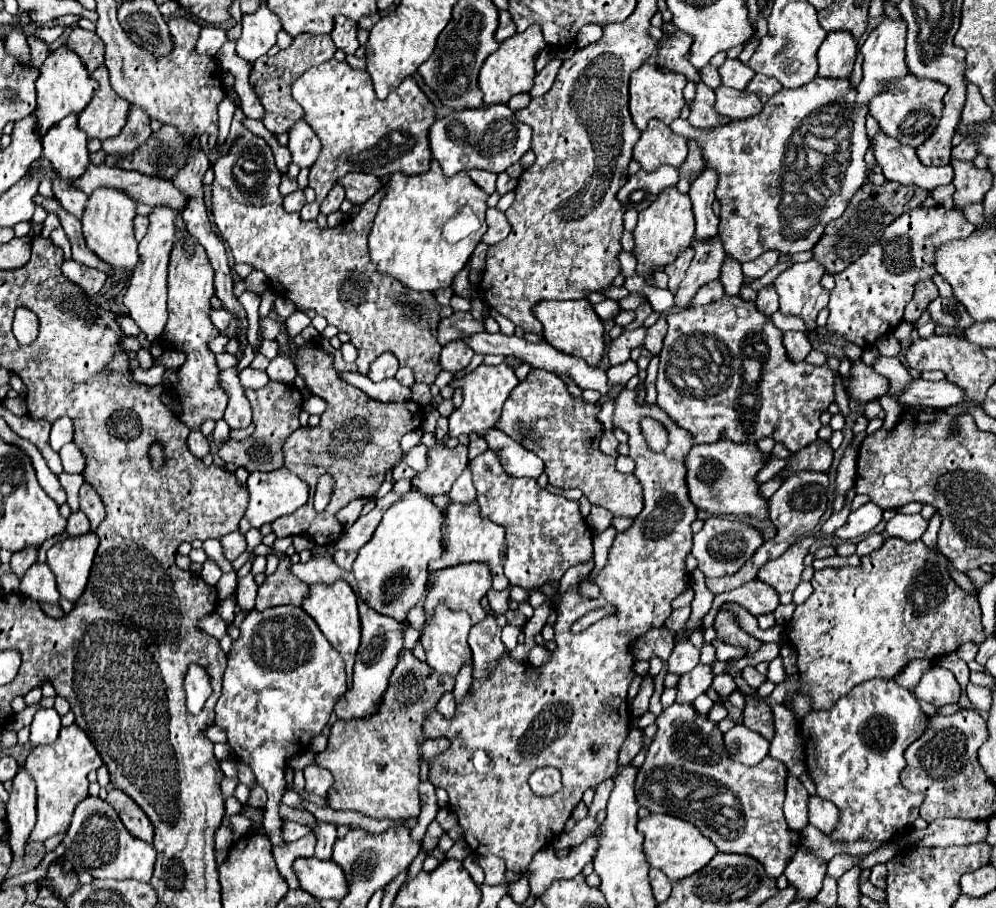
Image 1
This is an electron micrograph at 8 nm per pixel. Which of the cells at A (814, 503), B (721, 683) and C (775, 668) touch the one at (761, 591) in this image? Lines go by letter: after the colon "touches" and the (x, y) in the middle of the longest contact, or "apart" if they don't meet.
A: touches (737, 587)
B: apart
C: apart

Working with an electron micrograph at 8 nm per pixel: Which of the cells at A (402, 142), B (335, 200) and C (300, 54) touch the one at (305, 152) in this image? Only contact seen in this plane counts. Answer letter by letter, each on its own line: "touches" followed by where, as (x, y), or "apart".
A: touches (317, 137)
B: apart
C: touches (293, 124)

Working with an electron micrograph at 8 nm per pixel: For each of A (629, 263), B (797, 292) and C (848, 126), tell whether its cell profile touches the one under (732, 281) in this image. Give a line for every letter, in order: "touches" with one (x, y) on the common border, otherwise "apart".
A: apart
B: apart
C: touches (734, 258)

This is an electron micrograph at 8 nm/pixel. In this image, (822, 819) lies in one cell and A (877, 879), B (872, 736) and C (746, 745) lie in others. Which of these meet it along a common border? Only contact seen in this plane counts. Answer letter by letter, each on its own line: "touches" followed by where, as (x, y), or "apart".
A: apart
B: touches (837, 809)
C: apart

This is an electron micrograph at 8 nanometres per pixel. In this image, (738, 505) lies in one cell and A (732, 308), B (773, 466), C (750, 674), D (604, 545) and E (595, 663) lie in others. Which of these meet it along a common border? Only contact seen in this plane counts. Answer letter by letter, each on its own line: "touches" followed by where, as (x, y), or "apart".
A: touches (726, 439)
B: touches (759, 472)
C: apart
D: apart
E: touches (685, 480)

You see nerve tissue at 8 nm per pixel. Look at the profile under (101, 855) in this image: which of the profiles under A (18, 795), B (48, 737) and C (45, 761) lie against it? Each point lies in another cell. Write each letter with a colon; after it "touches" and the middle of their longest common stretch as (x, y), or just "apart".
A: apart
B: apart
C: touches (73, 812)

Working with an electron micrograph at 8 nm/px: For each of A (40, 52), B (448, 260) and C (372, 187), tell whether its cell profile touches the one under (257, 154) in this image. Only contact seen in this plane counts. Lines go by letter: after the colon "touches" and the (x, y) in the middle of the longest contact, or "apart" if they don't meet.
A: apart
B: touches (374, 263)
C: touches (372, 197)

